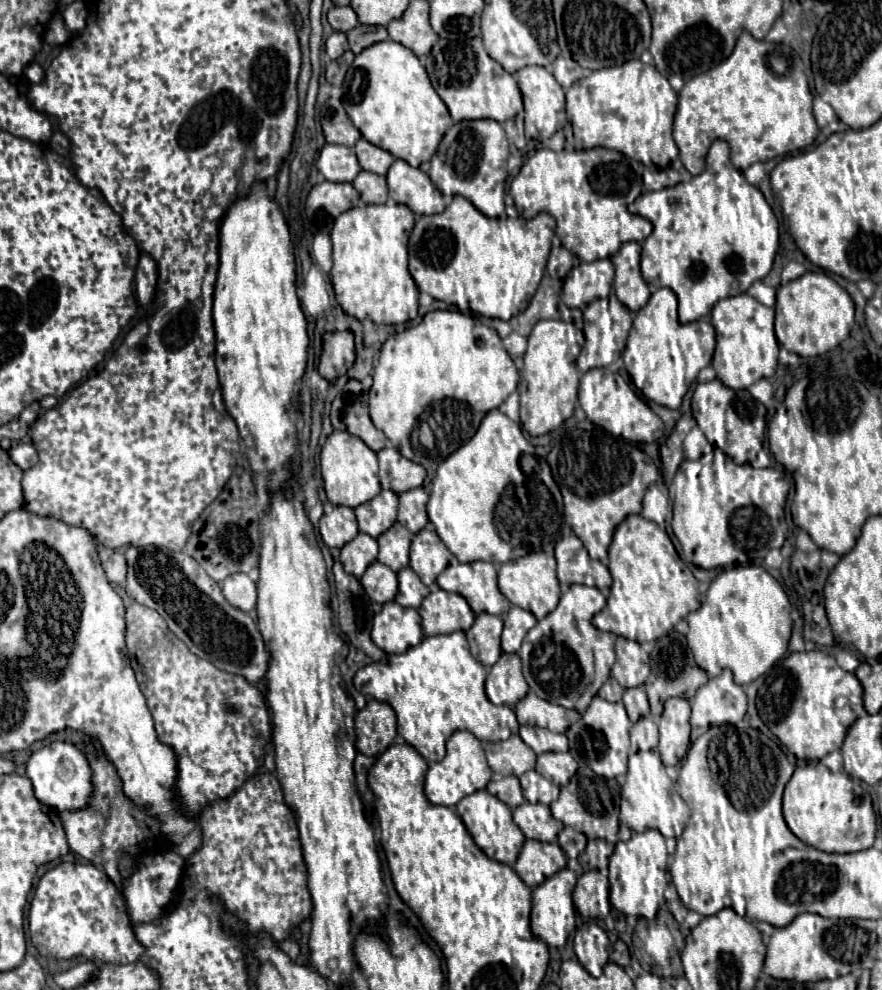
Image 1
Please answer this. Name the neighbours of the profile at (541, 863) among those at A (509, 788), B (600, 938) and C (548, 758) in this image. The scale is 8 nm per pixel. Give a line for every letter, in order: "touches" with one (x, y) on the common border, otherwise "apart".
A: apart
B: apart
C: apart

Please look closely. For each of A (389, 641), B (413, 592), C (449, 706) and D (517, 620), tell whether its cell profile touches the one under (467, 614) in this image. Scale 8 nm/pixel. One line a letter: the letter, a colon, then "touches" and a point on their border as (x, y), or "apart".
A: touches (421, 622)
B: touches (425, 597)
C: touches (445, 632)
D: apart

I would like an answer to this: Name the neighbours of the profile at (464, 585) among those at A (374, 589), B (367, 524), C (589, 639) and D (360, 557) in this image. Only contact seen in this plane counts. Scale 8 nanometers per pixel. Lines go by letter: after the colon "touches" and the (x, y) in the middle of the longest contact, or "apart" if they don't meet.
A: apart
B: apart
C: apart
D: apart

